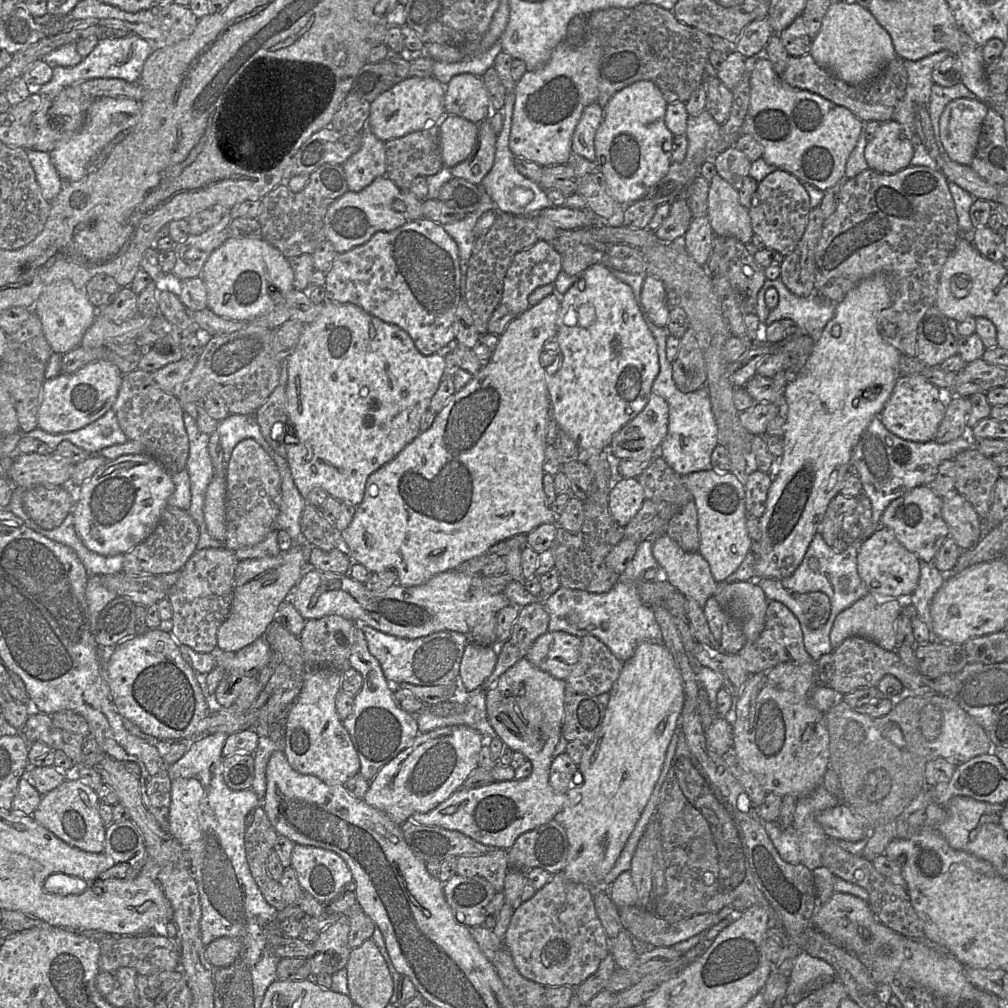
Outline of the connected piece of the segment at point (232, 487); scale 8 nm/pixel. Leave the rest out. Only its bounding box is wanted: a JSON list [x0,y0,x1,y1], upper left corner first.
[224,439,281,551]

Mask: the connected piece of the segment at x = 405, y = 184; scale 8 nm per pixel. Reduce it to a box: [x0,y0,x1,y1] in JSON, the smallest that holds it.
[385,123,443,189]

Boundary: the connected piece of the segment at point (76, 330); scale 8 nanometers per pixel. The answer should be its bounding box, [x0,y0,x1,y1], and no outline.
[31,279,98,354]

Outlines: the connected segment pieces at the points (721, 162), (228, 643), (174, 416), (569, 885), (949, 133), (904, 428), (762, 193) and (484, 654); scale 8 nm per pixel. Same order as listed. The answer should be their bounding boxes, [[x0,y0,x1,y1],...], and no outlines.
[[713,146,752,187],[217,543,313,651],[112,369,190,476],[503,871,610,988],[939,98,989,165],[879,375,947,442],[749,169,811,257],[459,642,496,691]]

